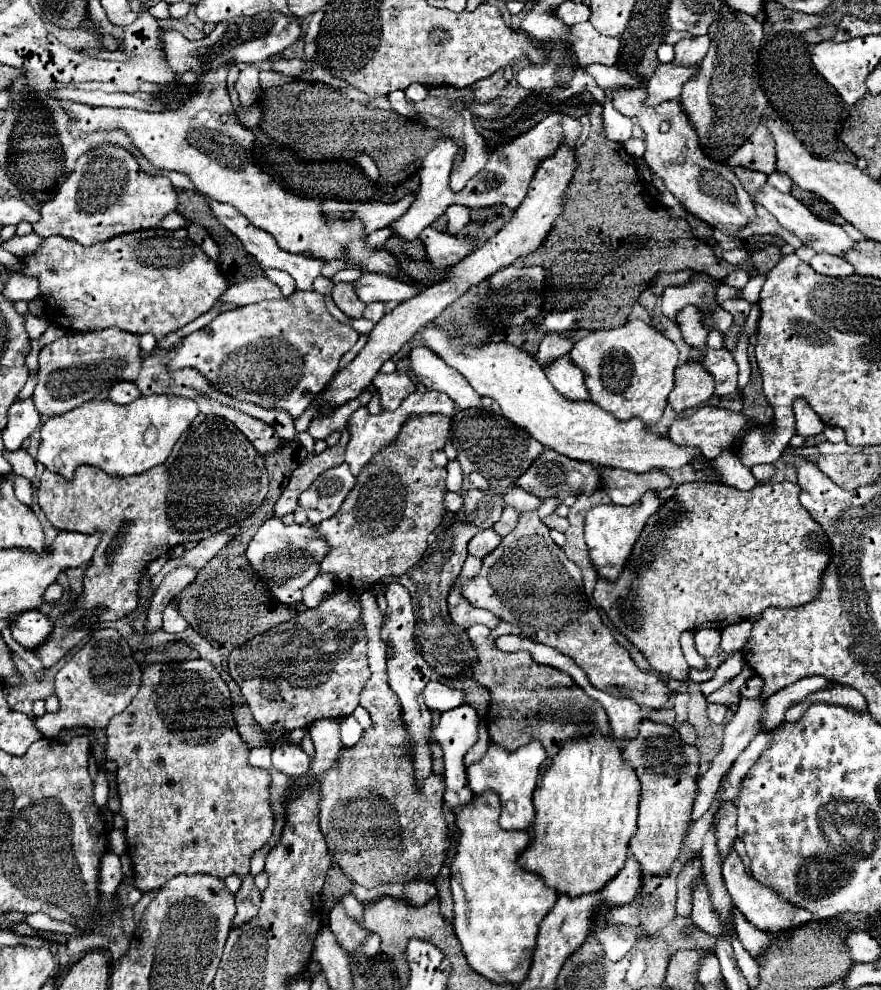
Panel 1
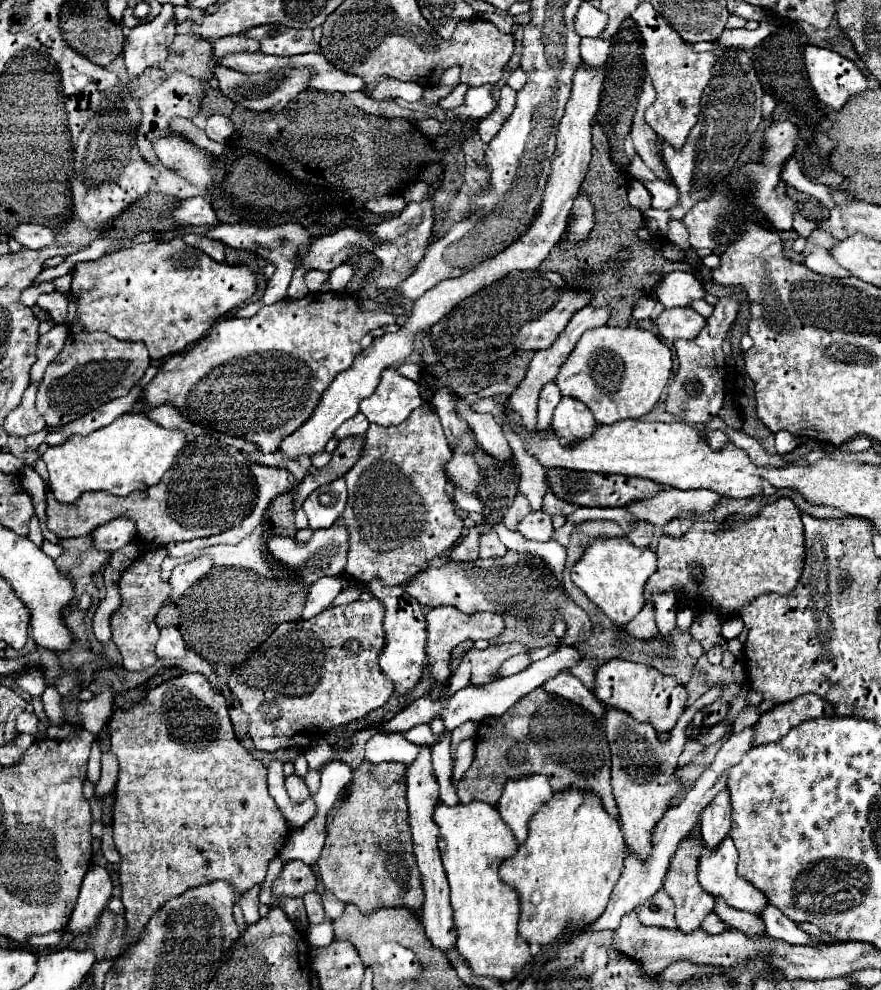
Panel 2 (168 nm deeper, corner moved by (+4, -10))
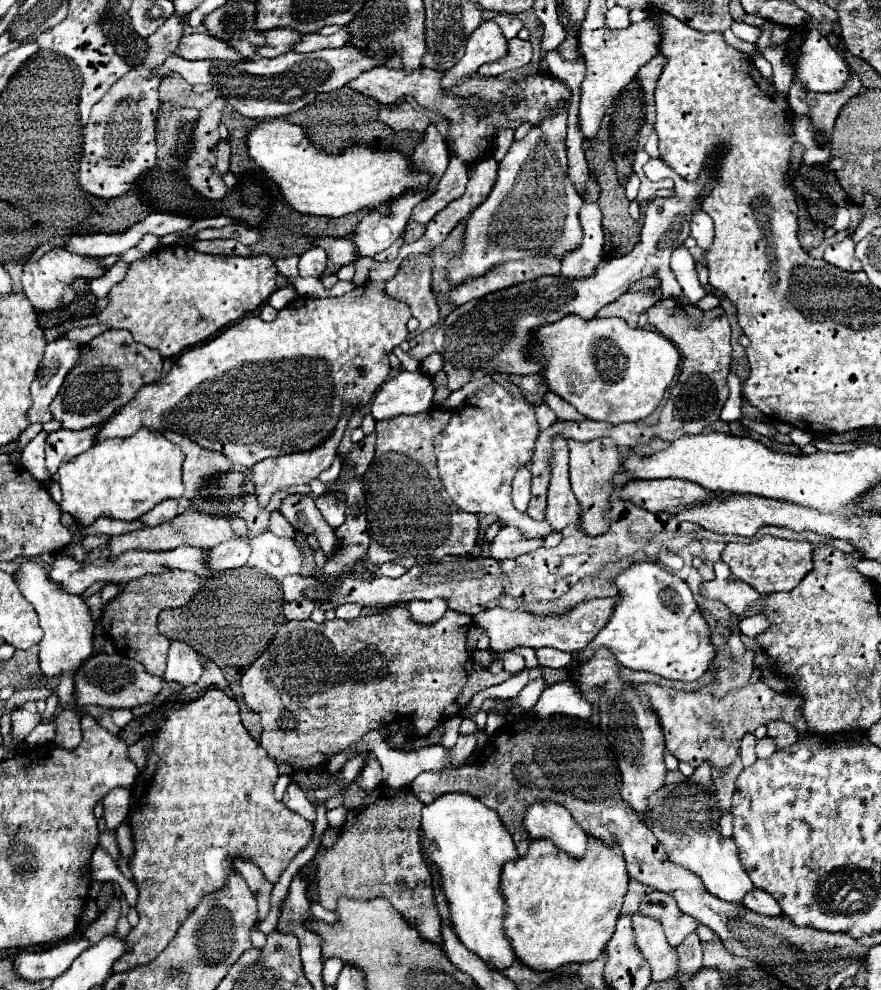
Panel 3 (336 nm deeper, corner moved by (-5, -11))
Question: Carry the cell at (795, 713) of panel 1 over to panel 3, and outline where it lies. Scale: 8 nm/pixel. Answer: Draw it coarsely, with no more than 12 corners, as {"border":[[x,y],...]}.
{"border":[[771,736],[757,740],[757,758],[769,758],[775,752],[775,742]]}

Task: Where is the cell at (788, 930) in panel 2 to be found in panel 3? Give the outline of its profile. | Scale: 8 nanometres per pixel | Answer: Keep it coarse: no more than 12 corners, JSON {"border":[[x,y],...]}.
{"border":[[759,888],[743,904],[763,916],[783,914],[777,900]]}

